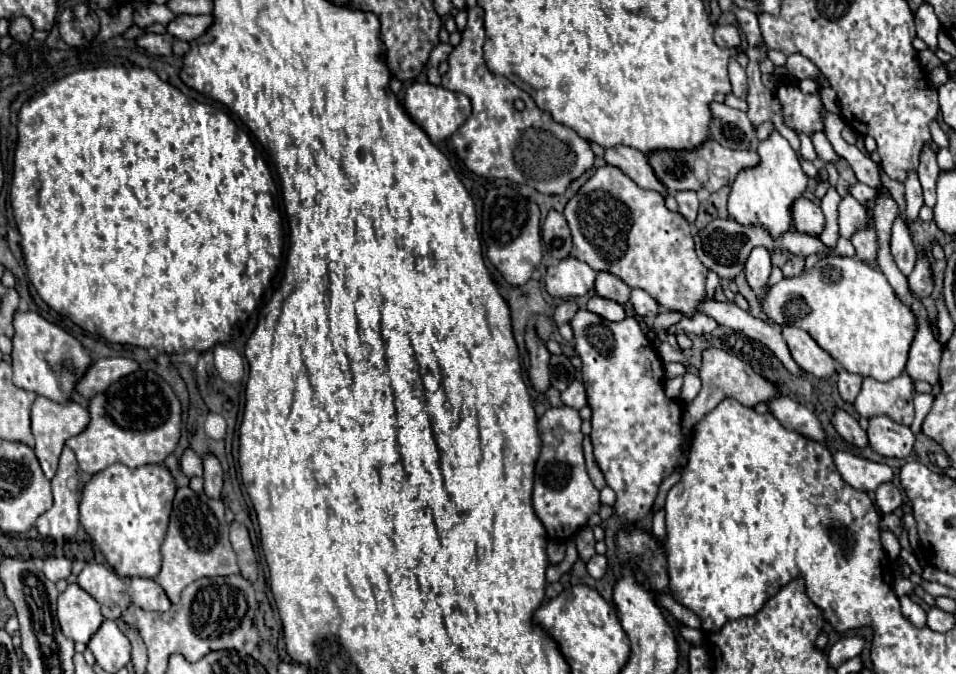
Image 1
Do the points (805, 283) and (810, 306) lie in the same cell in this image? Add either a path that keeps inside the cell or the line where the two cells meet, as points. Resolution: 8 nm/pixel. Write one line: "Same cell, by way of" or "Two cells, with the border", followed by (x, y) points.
Same cell, by way of (809, 295)

